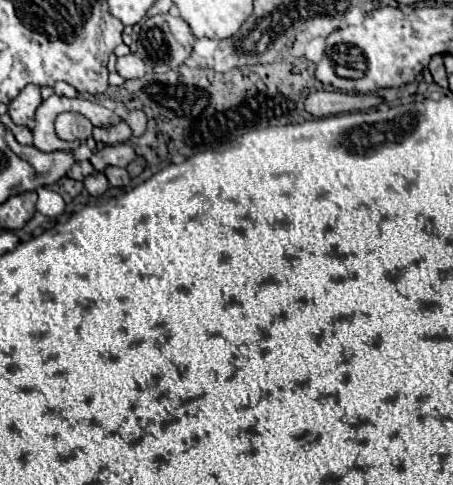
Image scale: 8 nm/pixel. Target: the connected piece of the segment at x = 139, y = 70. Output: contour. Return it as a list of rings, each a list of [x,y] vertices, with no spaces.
[[[137,54],[117,58],[117,72],[123,78],[141,78],[145,76],[145,62]]]

